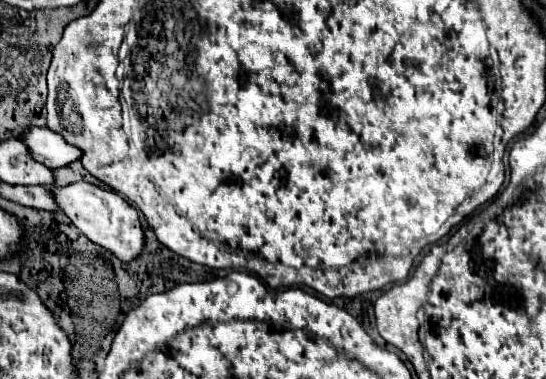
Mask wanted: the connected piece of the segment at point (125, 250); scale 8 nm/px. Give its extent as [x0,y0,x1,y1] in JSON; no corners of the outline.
[45,182,143,262]

